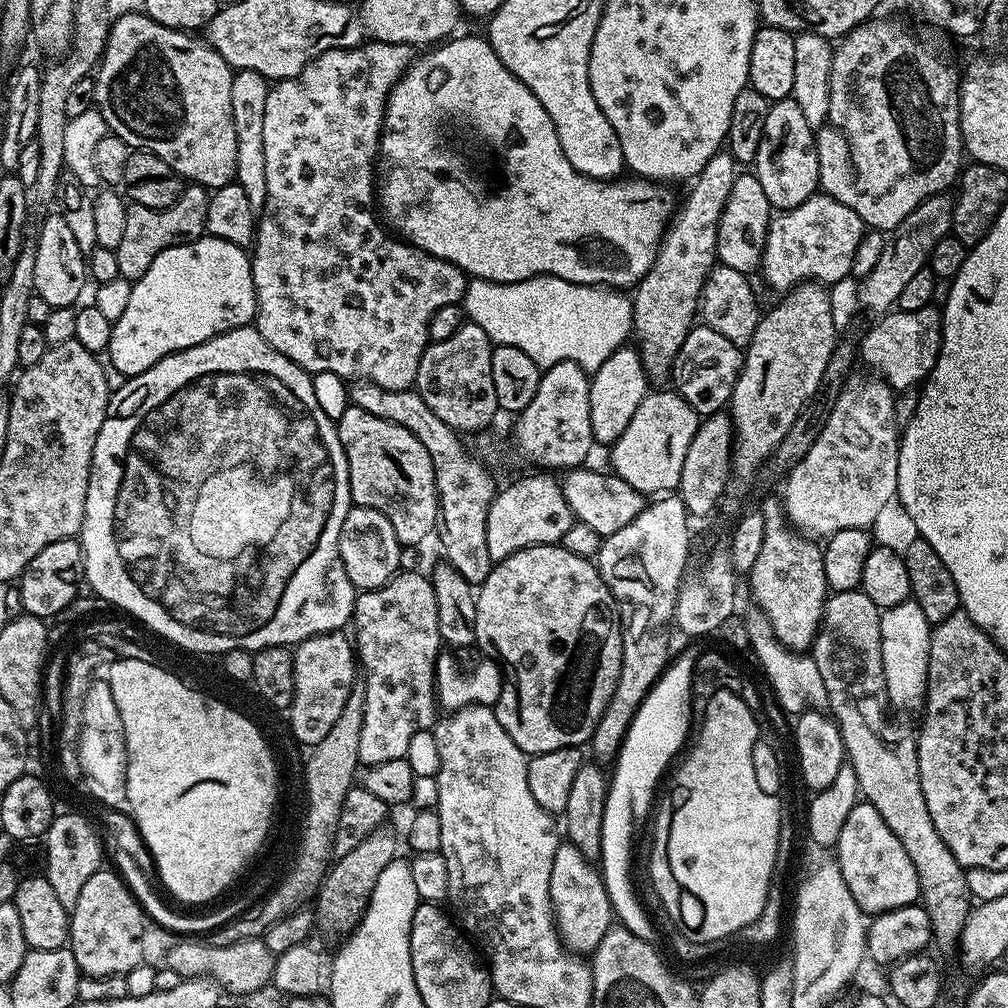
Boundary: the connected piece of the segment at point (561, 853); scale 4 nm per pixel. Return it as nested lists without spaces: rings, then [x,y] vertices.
[[[561,842],[554,854],[554,867],[550,870],[550,898],[554,913],[554,927],[560,932],[565,948],[573,954],[591,954],[598,942],[614,924],[612,903],[606,894],[604,878],[599,867],[584,857],[575,845]]]

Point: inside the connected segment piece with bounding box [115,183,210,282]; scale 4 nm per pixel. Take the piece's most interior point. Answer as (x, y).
(149, 231)

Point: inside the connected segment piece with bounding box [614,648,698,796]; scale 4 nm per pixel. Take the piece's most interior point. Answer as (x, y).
(662, 723)

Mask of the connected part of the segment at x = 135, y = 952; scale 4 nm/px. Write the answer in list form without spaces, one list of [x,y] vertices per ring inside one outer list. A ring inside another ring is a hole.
[[[101,870],[90,874],[86,886],[82,886],[82,894],[78,894],[78,902],[70,909],[68,921],[68,944],[74,958],[78,962],[81,973],[85,976],[122,976],[134,966],[142,963],[142,934],[146,931],[146,913],[137,902],[132,891],[124,883],[124,877],[115,870]]]

